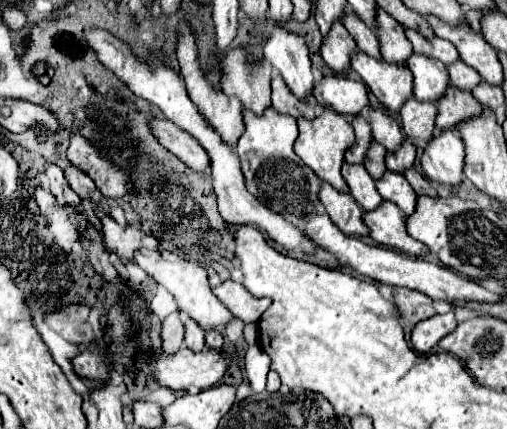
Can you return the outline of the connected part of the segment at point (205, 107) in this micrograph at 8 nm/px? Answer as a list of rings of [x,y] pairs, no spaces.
[[[181,22],[179,26],[179,44],[177,44],[177,58],[179,58],[179,64],[181,64],[181,76],[187,84],[187,92],[189,92],[189,98],[197,104],[201,116],[209,122],[209,126],[221,136],[221,140],[225,144],[229,144],[231,148],[235,148],[235,142],[243,136],[245,132],[245,122],[243,122],[243,106],[237,98],[227,98],[223,92],[215,92],[209,82],[205,80],[205,74],[199,70],[199,64],[197,64],[197,48],[195,48],[195,40],[191,36],[191,30],[189,30],[189,24],[187,22]]]

